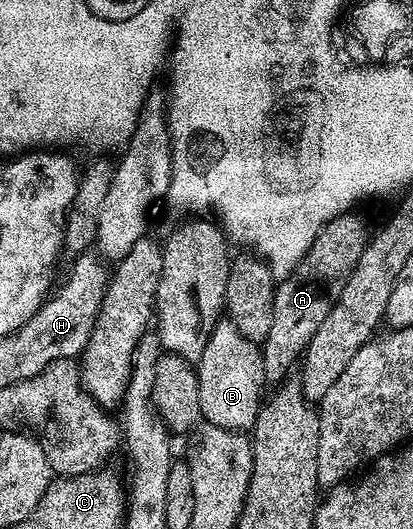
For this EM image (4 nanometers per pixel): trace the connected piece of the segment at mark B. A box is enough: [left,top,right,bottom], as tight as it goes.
[194,319,266,430]

